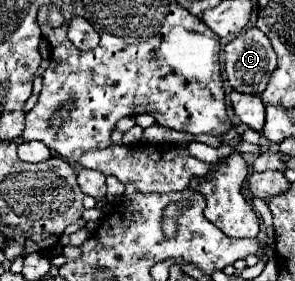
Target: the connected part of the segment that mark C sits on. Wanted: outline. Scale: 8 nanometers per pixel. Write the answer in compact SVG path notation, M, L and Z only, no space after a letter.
M247 28L247 30L239 32L223 50L225 50L227 80L229 80L231 88L235 92L259 96L267 88L267 82L277 68L277 56L275 56L275 50L273 50L269 38L259 28Z

